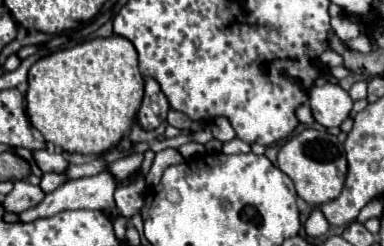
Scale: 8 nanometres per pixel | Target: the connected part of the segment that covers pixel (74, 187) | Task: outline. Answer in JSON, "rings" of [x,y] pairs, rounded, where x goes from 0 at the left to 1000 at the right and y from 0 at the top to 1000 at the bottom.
{"rings":[[[260,699],[234,724],[182,732],[167,756],[146,764],[141,780],[120,789],[99,837],[52,862],[47,902],[89,902],[94,886],[130,886],[135,870],[151,870],[167,854],[297,846],[302,748],[307,732],[292,724],[281,699]]]}

